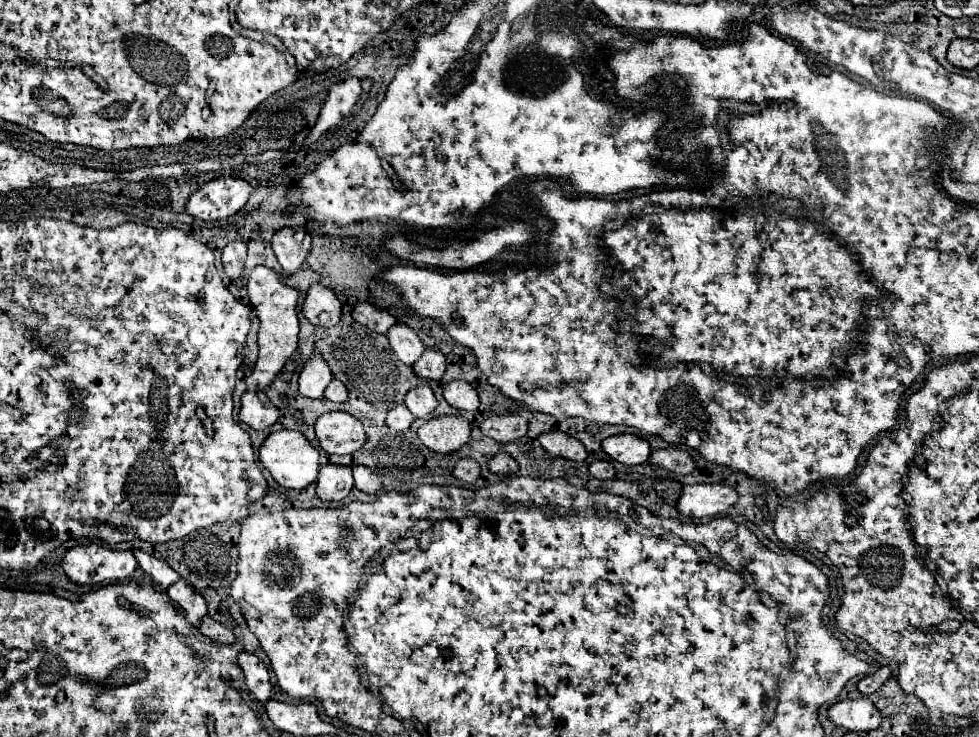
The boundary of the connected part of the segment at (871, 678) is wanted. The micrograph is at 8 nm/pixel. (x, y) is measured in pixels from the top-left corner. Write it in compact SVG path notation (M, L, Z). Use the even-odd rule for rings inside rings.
M883 666L883 668L879 668L875 674L865 676L865 678L857 684L857 688L859 688L863 694L873 694L873 692L877 692L877 690L883 686L883 682L885 682L889 676L891 676L891 668L889 668L889 666Z

